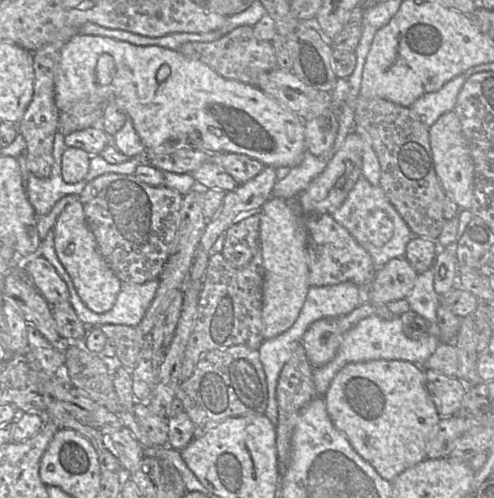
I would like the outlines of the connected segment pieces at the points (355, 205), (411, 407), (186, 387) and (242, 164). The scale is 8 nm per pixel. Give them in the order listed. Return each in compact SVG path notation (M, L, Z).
M362 176L350 190L342 205L330 215L370 254L376 270L393 258L405 257L406 246L414 236L383 189L379 185L372 185Z
M370 360L345 365L325 395L327 413L353 449L377 473L392 482L404 470L427 458L439 416L426 388L425 369L402 360Z
M233 345L207 352L197 363L193 374L179 384L176 397L194 423L194 438L230 417L265 415L268 389L259 351Z
M231 152L214 153L211 161L222 167L239 185L257 176L265 167L254 158Z

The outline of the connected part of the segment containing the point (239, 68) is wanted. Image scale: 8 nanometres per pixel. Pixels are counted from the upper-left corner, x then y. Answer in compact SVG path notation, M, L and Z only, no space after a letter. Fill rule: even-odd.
M239 26L212 42L186 42L178 49L183 55L212 66L221 76L257 87L259 77L277 68L277 59L270 41L260 39L252 26Z

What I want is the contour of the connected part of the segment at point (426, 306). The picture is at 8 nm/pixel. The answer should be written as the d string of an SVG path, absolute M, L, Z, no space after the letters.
M433 267L418 274L415 285L406 297L410 310L416 312L429 323L437 323L437 307L441 297L434 290Z

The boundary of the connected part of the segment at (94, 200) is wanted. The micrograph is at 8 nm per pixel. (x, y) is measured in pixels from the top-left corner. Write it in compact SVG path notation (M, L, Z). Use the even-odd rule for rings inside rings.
M106 173L88 182L79 195L78 200L83 205L86 222L95 237L99 253L101 254L107 265L110 267L110 269L122 282L142 284L144 282L155 280L160 277L174 244L176 231L178 229L179 211L182 205L183 195L178 193L176 190L168 188L166 186L151 186L147 183L142 182L134 174L125 175Z

